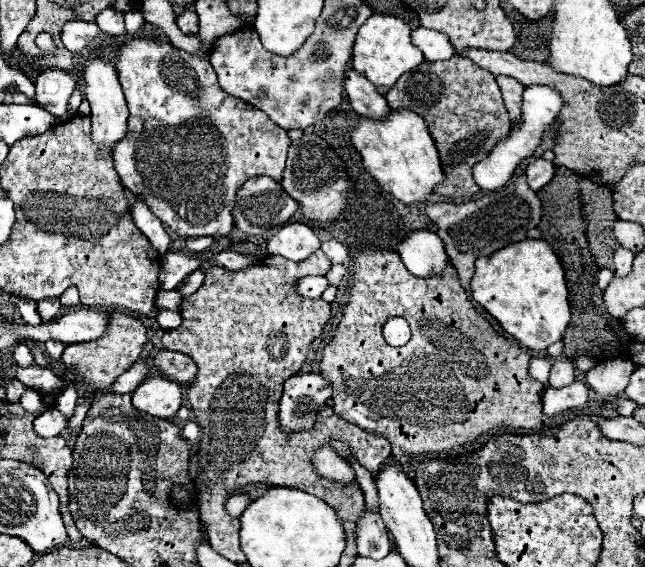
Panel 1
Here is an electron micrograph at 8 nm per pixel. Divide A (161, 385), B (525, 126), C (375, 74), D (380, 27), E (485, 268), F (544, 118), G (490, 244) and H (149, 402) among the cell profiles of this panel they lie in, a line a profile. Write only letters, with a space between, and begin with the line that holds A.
A H
B F
C D
E
G

